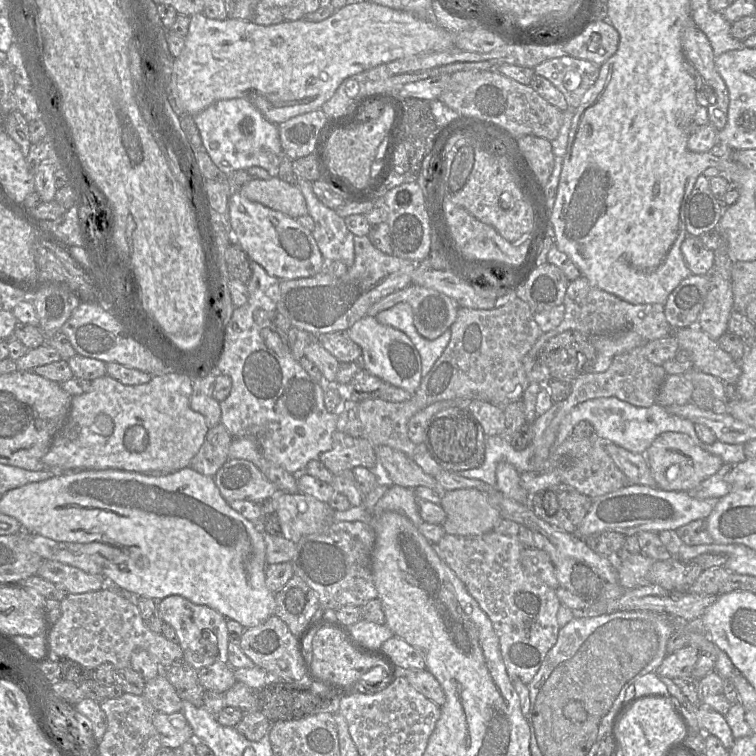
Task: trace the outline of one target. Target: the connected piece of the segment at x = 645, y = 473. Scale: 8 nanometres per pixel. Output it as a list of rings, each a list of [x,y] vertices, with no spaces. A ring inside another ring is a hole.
[[[605,442],[605,450],[623,472],[628,484],[655,487],[655,480],[644,454],[633,453],[615,443]]]

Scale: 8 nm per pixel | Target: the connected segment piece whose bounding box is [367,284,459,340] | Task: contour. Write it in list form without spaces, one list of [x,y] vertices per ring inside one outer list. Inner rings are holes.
[[[416,284],[391,293],[373,304],[367,315],[375,316],[400,302],[407,302],[413,311],[414,325],[419,334],[434,340],[448,330],[457,318],[459,306],[447,295]]]

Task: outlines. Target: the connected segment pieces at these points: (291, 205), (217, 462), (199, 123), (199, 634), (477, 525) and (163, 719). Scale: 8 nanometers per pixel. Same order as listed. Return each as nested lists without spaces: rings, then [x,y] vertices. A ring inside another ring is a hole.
[[[278,177],[268,180],[252,179],[240,190],[234,191],[240,191],[249,200],[295,219],[308,214],[306,200],[298,185],[292,185]]]
[[[222,423],[210,428],[189,467],[202,475],[214,477],[229,459],[228,451],[232,440],[233,437]]]
[[[232,98],[219,100],[195,115],[194,121],[208,155],[223,173],[247,170],[253,166],[261,167],[268,171],[270,161],[267,157],[267,152],[279,156],[281,161],[281,153],[283,150],[280,143],[278,125],[269,121],[255,105],[247,99]]]
[[[170,595],[156,601],[162,620],[172,626],[177,633],[185,663],[198,670],[215,663],[228,662],[227,619],[222,614],[208,606],[195,604],[180,595]]]
[[[477,489],[449,490],[441,498],[446,513],[442,527],[447,534],[482,535],[493,531],[502,520],[488,495]]]
[[[156,711],[153,726],[159,735],[161,746],[176,749],[184,742],[194,739],[193,730],[183,712],[165,714]]]

